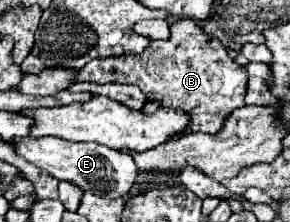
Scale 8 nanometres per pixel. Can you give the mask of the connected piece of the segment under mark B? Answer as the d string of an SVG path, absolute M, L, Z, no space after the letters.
M178 19L170 25L170 39L166 41L150 41L150 47L146 47L140 55L120 55L110 59L94 59L86 67L82 67L76 73L76 81L90 81L90 83L126 83L126 85L138 85L142 93L146 95L146 101L160 101L160 107L164 109L180 109L190 117L190 123L186 127L186 133L204 131L208 134L216 134L220 131L226 115L230 111L244 105L246 95L246 79L248 73L244 67L236 65L234 59L228 55L226 47L216 39L202 31L202 27L192 19Z

